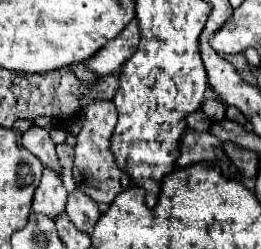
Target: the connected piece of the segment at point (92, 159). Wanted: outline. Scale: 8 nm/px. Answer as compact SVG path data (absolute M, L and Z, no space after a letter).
M98 101L94 105L88 105L80 115L82 129L76 139L76 147L74 147L72 177L78 185L78 189L102 207L112 205L116 195L130 187L130 177L126 177L126 173L122 173L118 169L118 165L114 165L114 157L110 153L110 137L112 137L116 119L118 119L118 111L114 109L112 101Z

